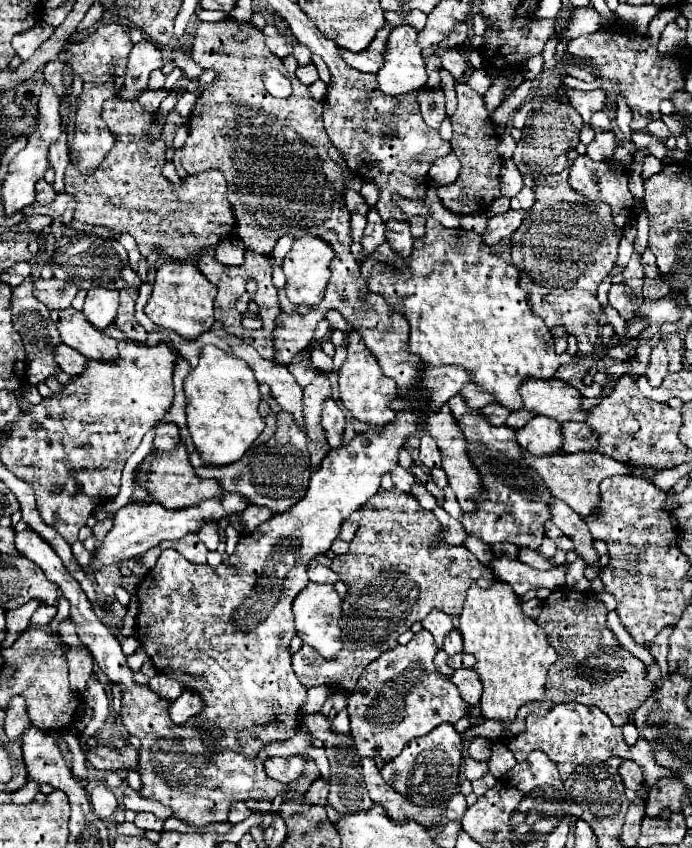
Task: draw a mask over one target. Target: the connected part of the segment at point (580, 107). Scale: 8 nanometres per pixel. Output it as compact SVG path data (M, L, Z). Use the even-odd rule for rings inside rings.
M565 89L571 105L581 113L583 121L587 123L591 119L591 115L595 111L603 111L607 109L607 99L605 99L605 91L603 89L595 89L595 91L577 91L577 89Z

